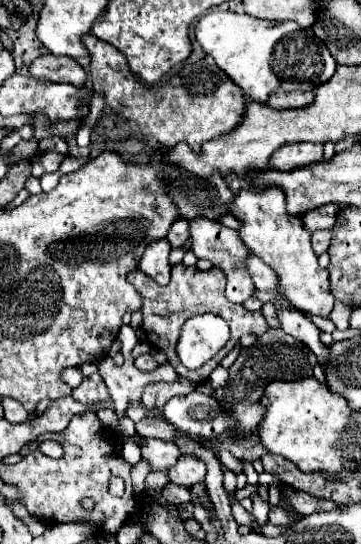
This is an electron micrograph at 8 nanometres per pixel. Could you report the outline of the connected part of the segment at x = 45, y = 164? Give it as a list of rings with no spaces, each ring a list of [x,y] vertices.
[[[42,151],[42,153],[36,153],[30,161],[32,165],[32,175],[36,179],[40,179],[44,173],[54,173],[58,169],[58,165],[62,163],[64,155],[62,153],[56,153],[56,151]]]

